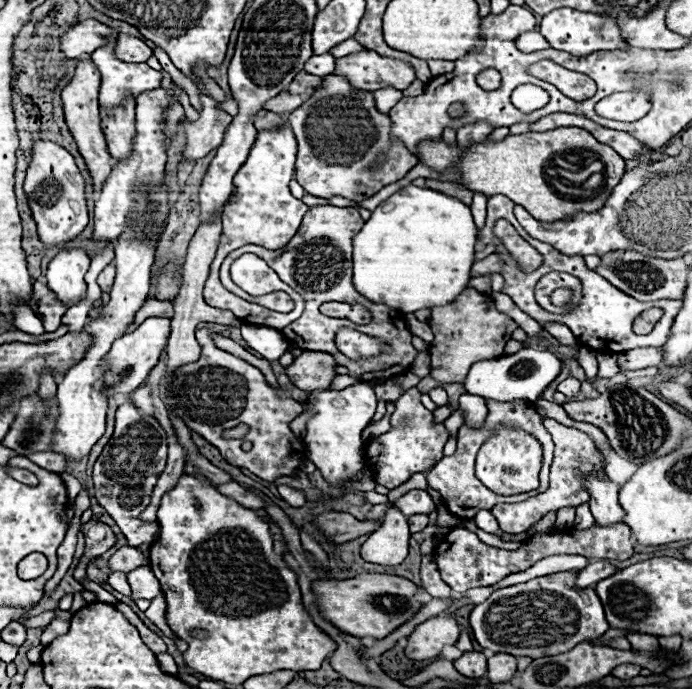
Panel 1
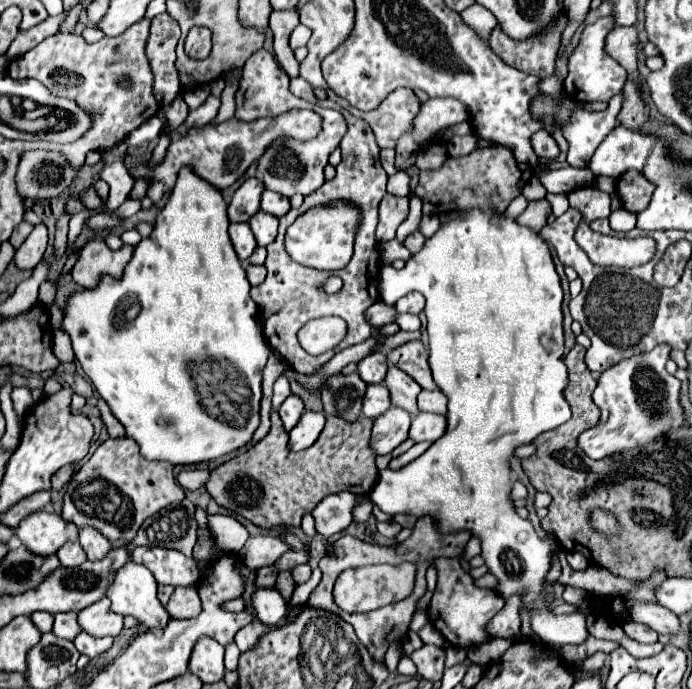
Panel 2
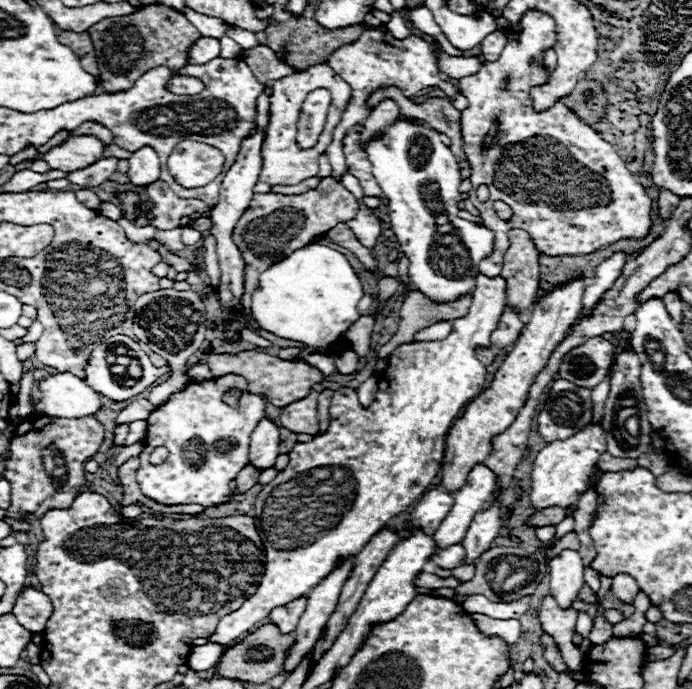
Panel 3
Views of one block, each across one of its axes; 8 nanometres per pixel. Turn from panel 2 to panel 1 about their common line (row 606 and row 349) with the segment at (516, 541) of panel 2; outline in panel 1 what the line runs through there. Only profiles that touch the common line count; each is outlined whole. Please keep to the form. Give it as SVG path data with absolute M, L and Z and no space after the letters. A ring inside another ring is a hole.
M522 348L516 354L510 356L500 356L492 360L478 362L470 368L466 380L462 386L470 394L478 394L482 398L492 398L492 400L528 400L536 402L540 400L542 392L550 386L550 382L560 374L562 370L562 360L546 350L546 348Z

